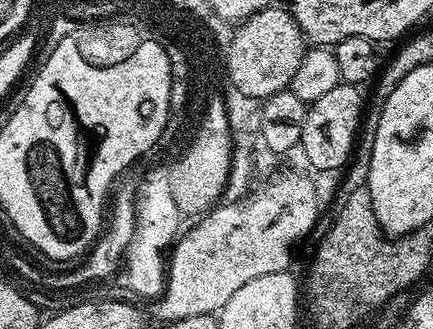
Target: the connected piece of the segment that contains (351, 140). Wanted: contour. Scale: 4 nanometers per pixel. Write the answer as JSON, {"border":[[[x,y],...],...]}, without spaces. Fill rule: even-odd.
{"border":[[[339,84],[333,87],[326,95],[321,95],[321,99],[310,102],[305,115],[305,127],[301,127],[301,139],[299,145],[303,153],[307,156],[307,161],[315,169],[339,169],[352,160],[353,150],[356,147],[357,138],[360,135],[361,126],[365,114],[365,102],[361,94],[360,86]]]}

